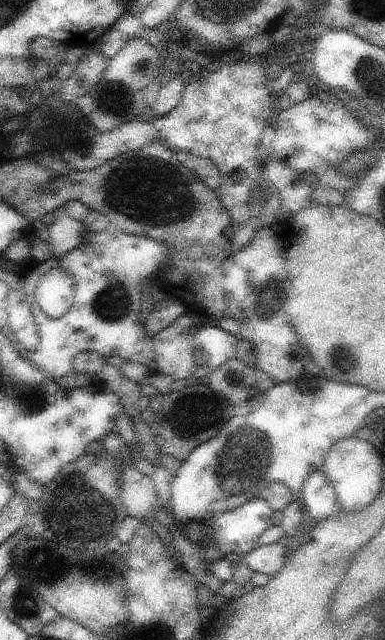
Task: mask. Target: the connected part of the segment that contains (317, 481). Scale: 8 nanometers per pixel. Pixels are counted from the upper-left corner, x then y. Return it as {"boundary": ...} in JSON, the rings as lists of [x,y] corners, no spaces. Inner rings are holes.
{"boundary":[[[320,469],[314,471],[303,487],[303,507],[308,515],[320,523],[337,509],[337,497],[328,475]]]}

